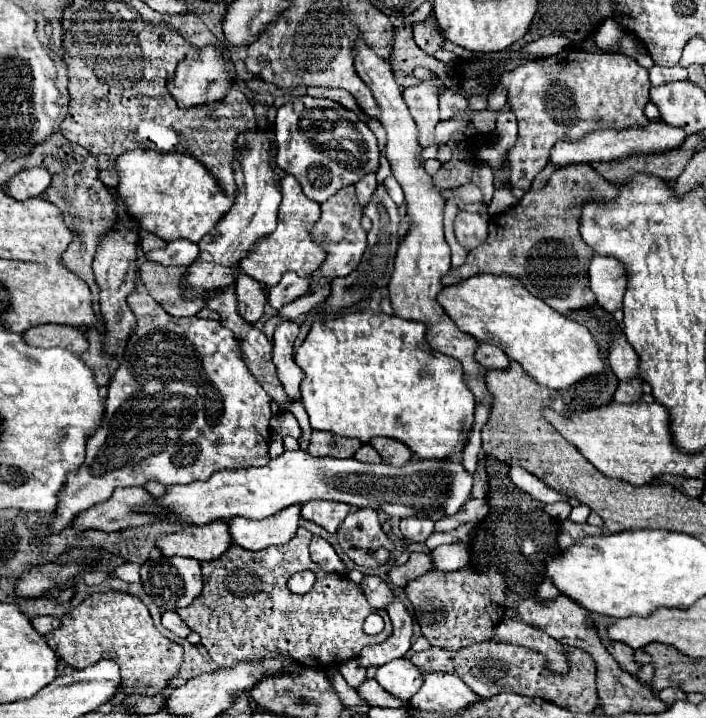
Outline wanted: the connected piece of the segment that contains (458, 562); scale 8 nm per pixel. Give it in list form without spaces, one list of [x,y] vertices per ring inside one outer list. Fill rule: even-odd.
[[[455,543],[455,545],[441,545],[435,551],[431,551],[435,569],[441,571],[457,571],[469,565],[469,547],[467,543]]]

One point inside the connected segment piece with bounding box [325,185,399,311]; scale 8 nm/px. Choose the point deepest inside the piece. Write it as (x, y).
(375, 269)

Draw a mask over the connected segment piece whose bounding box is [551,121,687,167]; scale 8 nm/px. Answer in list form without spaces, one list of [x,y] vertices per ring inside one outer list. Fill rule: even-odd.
[[[651,121],[647,127],[633,127],[627,131],[595,131],[581,141],[559,141],[553,151],[551,151],[551,163],[557,167],[573,165],[573,163],[595,163],[595,161],[613,161],[613,159],[623,159],[635,153],[661,153],[679,147],[685,141],[685,131],[679,127],[671,127],[667,123],[655,123]]]

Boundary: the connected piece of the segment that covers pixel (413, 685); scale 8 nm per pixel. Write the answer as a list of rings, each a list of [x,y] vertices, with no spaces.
[[[401,657],[381,665],[377,669],[375,679],[391,695],[399,699],[411,699],[419,691],[423,677],[425,677],[425,671],[419,671],[419,667],[415,667],[409,659]]]

